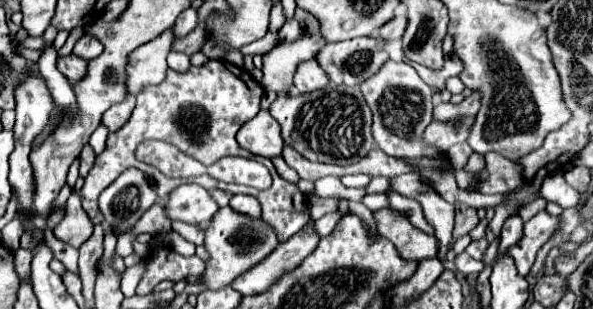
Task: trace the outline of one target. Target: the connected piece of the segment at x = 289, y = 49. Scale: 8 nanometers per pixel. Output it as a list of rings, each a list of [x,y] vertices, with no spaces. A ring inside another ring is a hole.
[[[301,34],[293,42],[279,42],[271,52],[263,56],[263,80],[265,90],[281,92],[293,88],[293,74],[301,62],[315,58],[325,46],[321,34]]]

